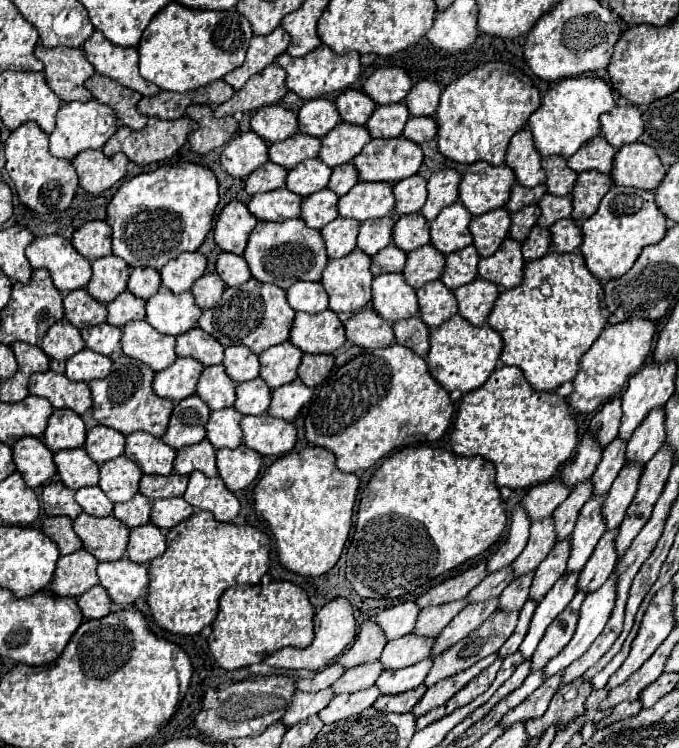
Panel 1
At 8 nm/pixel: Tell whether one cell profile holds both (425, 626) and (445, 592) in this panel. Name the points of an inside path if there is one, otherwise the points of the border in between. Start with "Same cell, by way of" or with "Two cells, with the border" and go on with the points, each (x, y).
Two cells, with the border (421, 610), (424, 607), (444, 605), (444, 603), (451, 603), (452, 601), (459, 601), (460, 599), (466, 598)

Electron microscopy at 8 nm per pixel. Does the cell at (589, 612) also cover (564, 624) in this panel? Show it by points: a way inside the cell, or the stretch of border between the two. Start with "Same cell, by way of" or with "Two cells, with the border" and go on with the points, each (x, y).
Two cells, with the border (542, 671), (548, 664), (548, 661), (551, 661), (558, 655), (574, 636), (580, 607), (587, 594)

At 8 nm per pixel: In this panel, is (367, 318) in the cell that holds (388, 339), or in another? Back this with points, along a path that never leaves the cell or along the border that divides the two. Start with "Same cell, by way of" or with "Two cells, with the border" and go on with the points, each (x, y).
Same cell, by way of (383, 333), (362, 328)

